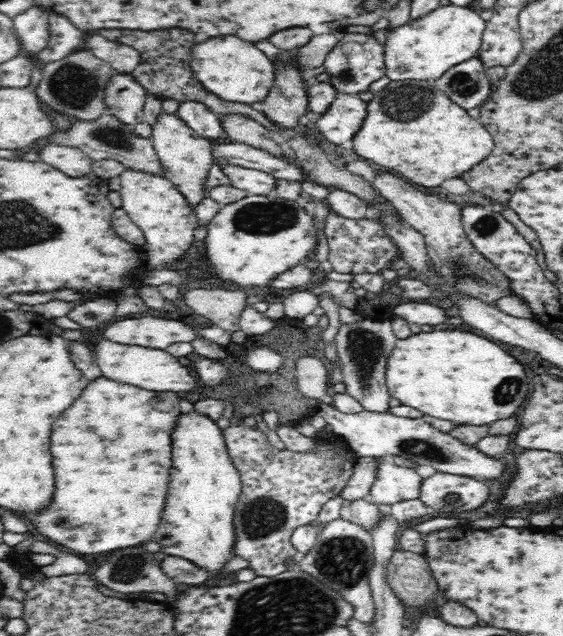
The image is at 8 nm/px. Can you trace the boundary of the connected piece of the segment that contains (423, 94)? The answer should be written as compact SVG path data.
M390 81L367 103L366 115L349 144L356 155L404 175L410 183L422 187L440 187L444 181L456 179L484 161L493 150L492 136L468 112L444 95L433 81Z

